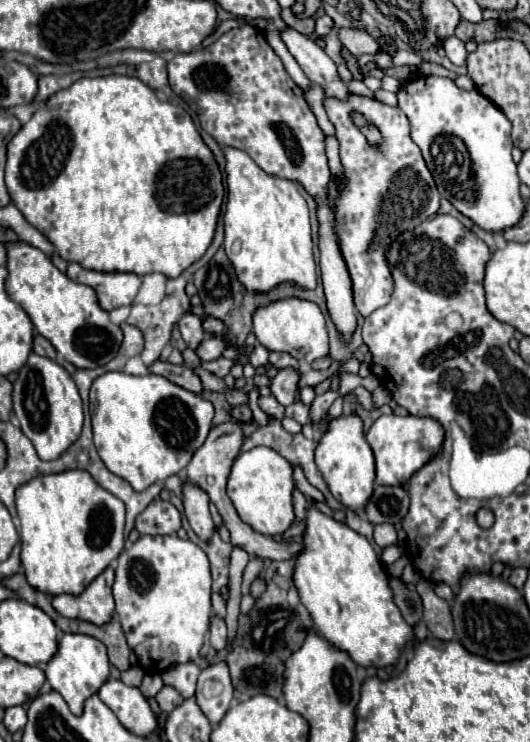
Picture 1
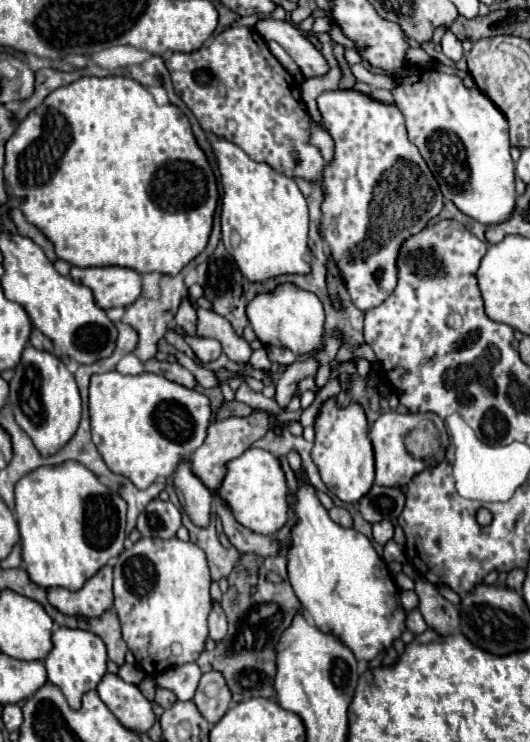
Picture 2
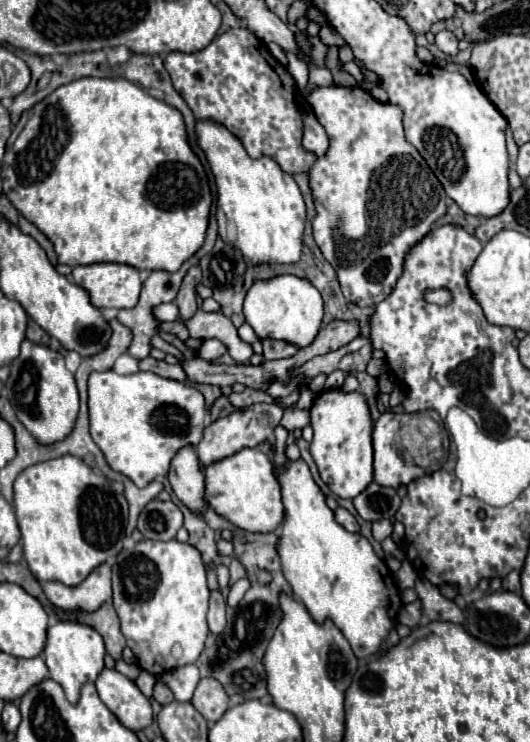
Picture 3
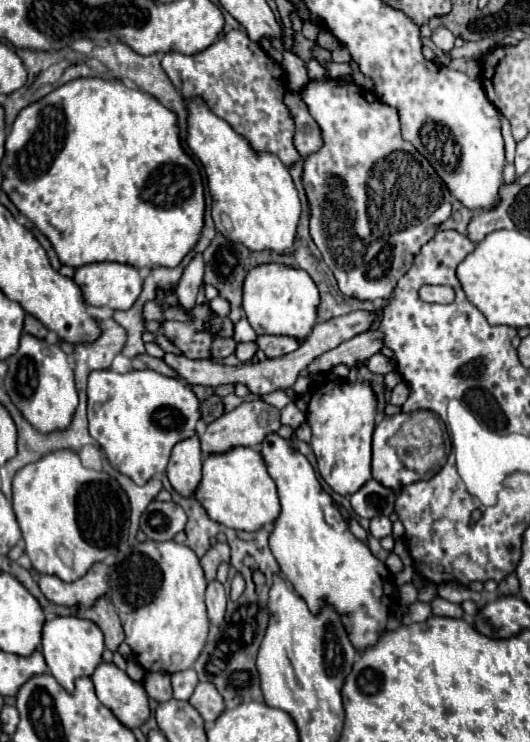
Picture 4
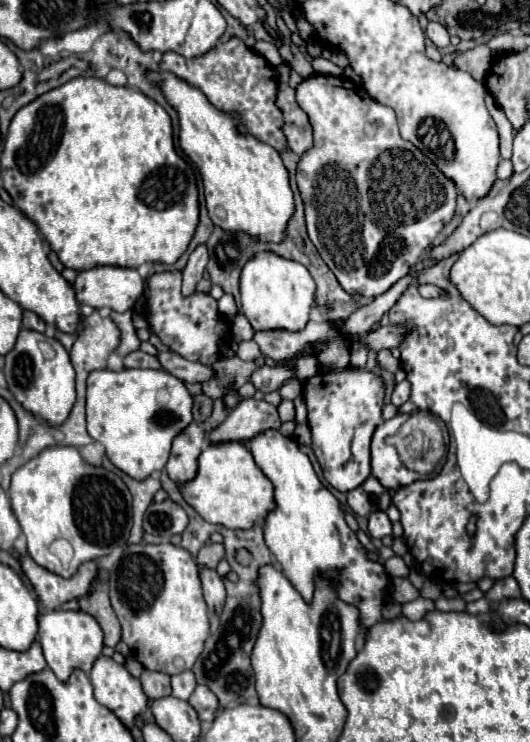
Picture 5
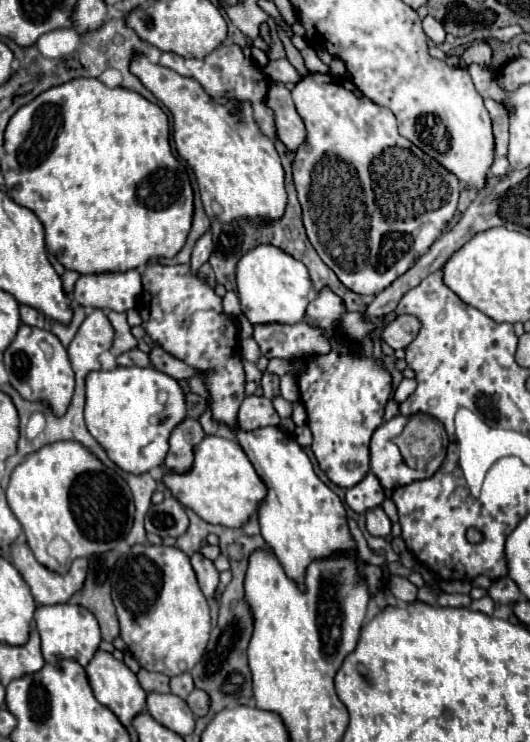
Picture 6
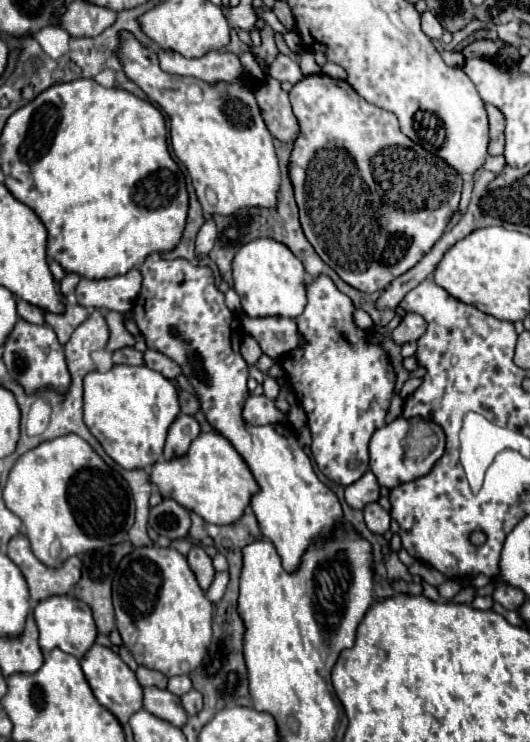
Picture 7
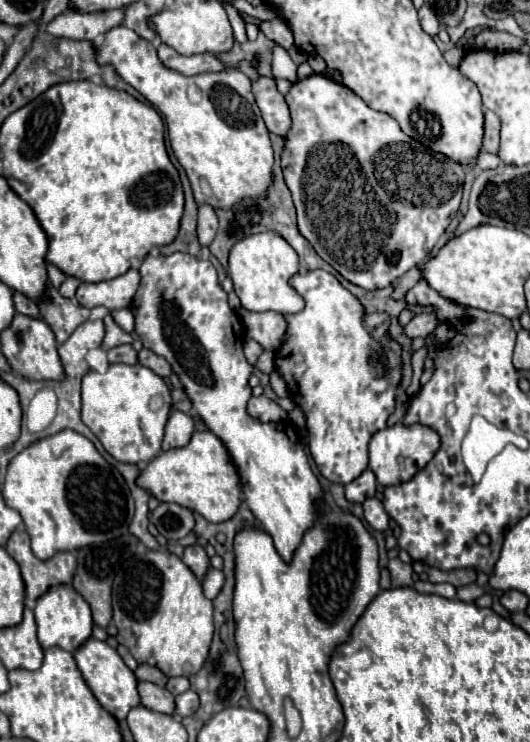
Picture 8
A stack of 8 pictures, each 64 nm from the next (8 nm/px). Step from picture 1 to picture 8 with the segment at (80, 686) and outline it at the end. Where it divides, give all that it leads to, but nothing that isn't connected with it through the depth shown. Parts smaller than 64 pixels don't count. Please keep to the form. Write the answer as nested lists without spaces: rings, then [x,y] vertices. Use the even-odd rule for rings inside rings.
[[[72,586],[50,588],[44,596],[40,596],[36,600],[34,616],[36,616],[36,624],[38,624],[38,642],[44,650],[48,650],[52,646],[60,646],[62,650],[76,652],[86,640],[92,638],[94,622],[92,622],[90,606]]]

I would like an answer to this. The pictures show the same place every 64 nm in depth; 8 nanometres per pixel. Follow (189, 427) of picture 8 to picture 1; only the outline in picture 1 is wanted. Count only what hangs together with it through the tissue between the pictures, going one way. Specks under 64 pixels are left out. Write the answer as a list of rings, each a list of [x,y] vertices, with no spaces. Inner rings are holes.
[[[186,484],[184,486],[184,510],[186,510],[186,518],[192,526],[192,530],[196,532],[196,536],[204,542],[212,540],[214,534],[214,522],[210,518],[208,512],[208,494],[204,490],[200,490],[194,484]]]

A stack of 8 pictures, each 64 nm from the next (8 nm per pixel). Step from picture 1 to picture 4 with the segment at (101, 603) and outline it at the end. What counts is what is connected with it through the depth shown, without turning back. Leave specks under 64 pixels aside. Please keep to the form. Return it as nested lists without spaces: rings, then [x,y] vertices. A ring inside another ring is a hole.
[[[104,562],[94,564],[84,578],[76,582],[62,582],[56,576],[46,576],[40,574],[38,584],[42,594],[52,602],[52,604],[62,604],[62,606],[94,606],[98,598],[108,594],[108,566]]]

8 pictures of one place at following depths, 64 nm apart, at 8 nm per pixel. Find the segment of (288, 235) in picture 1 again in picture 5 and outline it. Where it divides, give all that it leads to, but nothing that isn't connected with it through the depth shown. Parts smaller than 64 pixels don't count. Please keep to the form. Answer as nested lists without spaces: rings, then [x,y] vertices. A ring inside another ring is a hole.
[[[148,72],[148,78],[160,82],[168,104],[180,114],[180,146],[200,168],[210,220],[222,230],[244,232],[258,242],[282,242],[296,206],[280,154],[254,136],[240,134],[232,114],[218,112],[198,88],[188,86],[174,74]]]

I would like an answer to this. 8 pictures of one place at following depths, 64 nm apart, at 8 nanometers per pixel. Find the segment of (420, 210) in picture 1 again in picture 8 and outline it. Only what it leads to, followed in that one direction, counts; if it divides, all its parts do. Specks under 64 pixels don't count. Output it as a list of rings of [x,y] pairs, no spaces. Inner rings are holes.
[[[312,74],[304,80],[294,82],[294,86],[290,88],[290,92],[286,94],[286,102],[290,106],[290,114],[292,114],[292,128],[288,132],[286,138],[286,148],[282,152],[282,168],[284,168],[284,180],[292,192],[294,204],[296,204],[296,212],[298,212],[298,230],[300,234],[312,244],[312,248],[318,252],[318,256],[322,260],[326,260],[336,272],[340,272],[348,282],[364,288],[364,290],[376,290],[376,288],[386,288],[390,286],[396,278],[400,278],[402,274],[406,274],[410,268],[420,266],[432,252],[432,248],[438,244],[438,240],[444,236],[450,220],[456,216],[458,206],[460,206],[460,198],[462,198],[462,180],[464,180],[464,168],[456,162],[452,162],[450,158],[446,158],[444,154],[432,152],[428,148],[424,148],[420,142],[412,140],[410,136],[406,136],[396,118],[392,118],[386,112],[378,112],[372,110],[360,96],[356,96],[352,90],[348,90],[348,86],[338,84],[326,76],[320,74]]]

